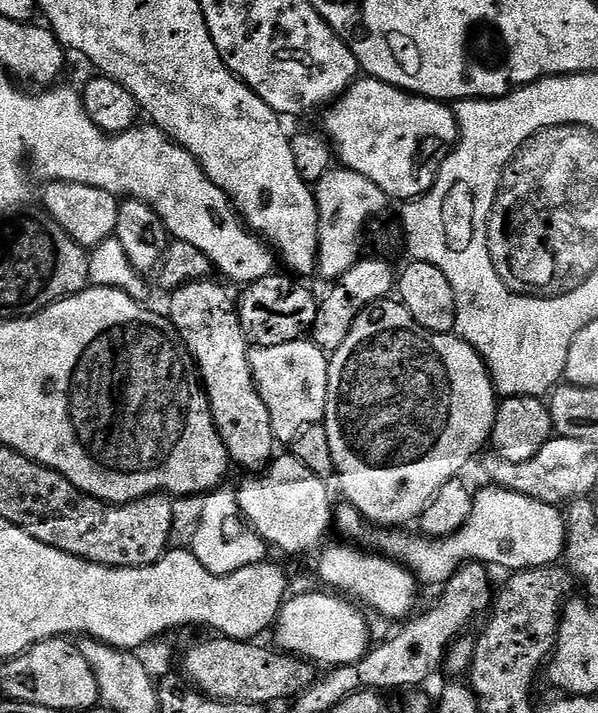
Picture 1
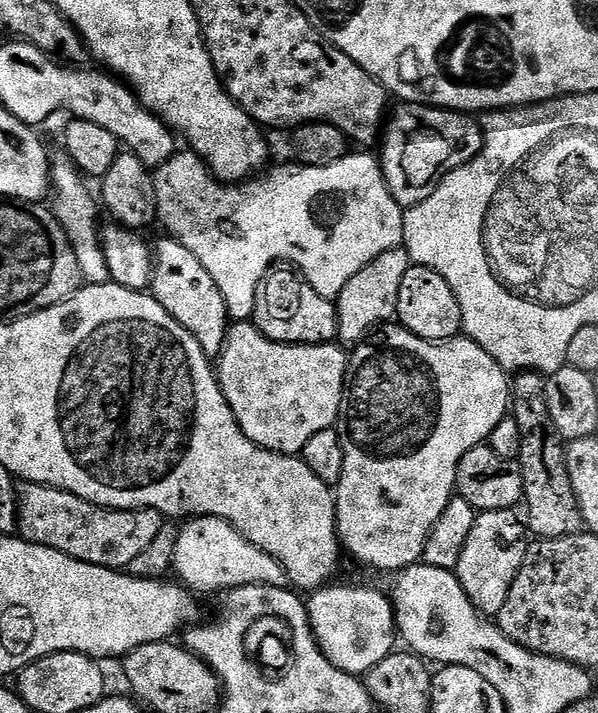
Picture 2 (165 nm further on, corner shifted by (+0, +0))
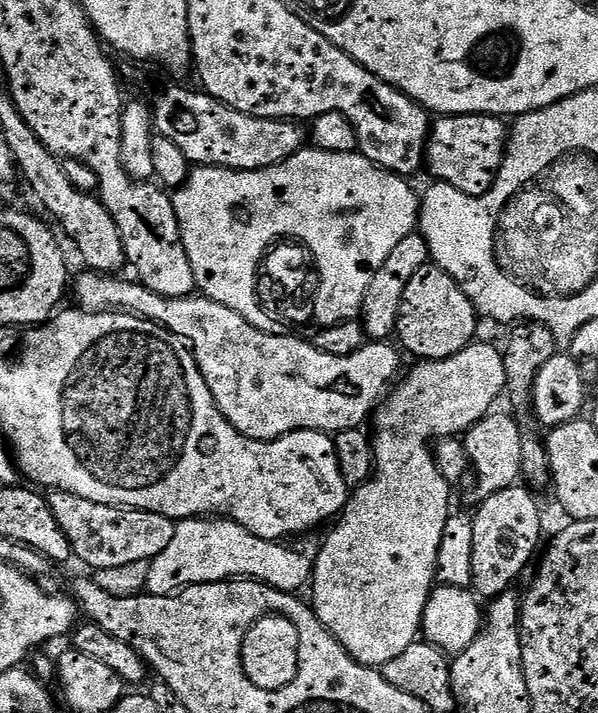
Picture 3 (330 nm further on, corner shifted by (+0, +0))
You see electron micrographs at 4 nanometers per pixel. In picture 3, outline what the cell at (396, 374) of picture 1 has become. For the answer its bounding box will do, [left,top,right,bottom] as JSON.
[310,342,508,669]

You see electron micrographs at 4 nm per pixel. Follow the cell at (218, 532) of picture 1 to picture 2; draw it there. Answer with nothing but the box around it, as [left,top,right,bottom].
[172,516,278,594]

